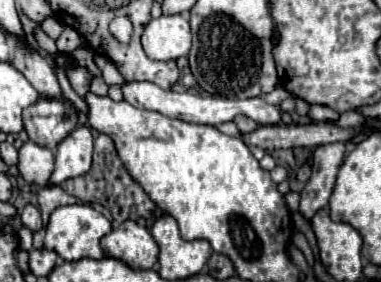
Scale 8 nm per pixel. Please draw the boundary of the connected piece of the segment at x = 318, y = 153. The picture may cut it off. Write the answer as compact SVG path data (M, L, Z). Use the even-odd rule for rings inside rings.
M333 142L323 144L313 150L313 166L311 166L311 178L305 184L301 192L301 204L299 212L309 220L319 208L325 208L329 204L329 196L335 186L337 170L345 156L345 144Z

